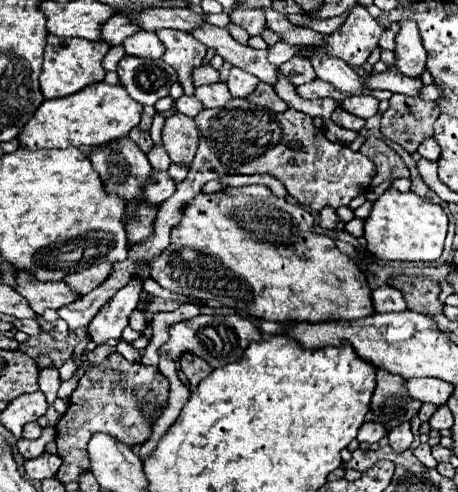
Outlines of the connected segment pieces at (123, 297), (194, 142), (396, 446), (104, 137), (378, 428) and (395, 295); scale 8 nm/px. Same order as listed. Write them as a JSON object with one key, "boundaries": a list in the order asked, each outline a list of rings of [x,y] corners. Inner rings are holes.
{"boundaries":[[[[131,281],[125,289],[119,289],[113,295],[113,299],[109,301],[109,305],[105,305],[105,309],[99,309],[99,313],[87,327],[95,345],[121,337],[123,329],[127,327],[131,311],[137,307],[141,289],[143,289],[141,281]]],[[[175,113],[165,119],[163,147],[173,163],[191,167],[191,161],[199,147],[199,131],[191,117]]],[[[401,423],[399,427],[395,427],[389,435],[389,445],[395,453],[403,453],[405,449],[411,447],[413,443],[413,433],[411,433],[411,425],[409,423]]],[[[101,81],[73,95],[43,101],[37,113],[27,121],[19,141],[21,147],[29,147],[29,149],[51,149],[51,147],[65,149],[69,145],[95,147],[111,139],[127,137],[129,131],[139,125],[141,113],[143,107],[127,93],[127,89],[121,83],[109,85]]],[[[369,421],[369,423],[363,423],[363,425],[361,425],[357,439],[359,439],[359,441],[365,441],[365,443],[377,443],[383,435],[385,435],[383,425],[377,425],[377,423]]],[[[383,285],[383,287],[377,287],[373,291],[373,307],[379,313],[385,313],[385,311],[405,311],[407,303],[405,303],[403,293],[399,289]]]]}

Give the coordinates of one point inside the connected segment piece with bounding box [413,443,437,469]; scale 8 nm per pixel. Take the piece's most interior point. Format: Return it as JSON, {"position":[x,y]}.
{"position":[423,451]}

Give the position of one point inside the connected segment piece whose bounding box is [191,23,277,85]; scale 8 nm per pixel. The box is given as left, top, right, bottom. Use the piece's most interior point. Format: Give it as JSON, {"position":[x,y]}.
{"position":[255,62]}

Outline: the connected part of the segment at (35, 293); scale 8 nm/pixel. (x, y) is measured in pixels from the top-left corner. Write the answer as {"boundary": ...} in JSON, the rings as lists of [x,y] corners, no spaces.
{"boundary":[[[17,273],[17,293],[23,295],[31,309],[41,315],[45,309],[59,309],[61,305],[69,305],[77,299],[77,295],[65,285],[65,281],[37,281],[27,273]]]}

